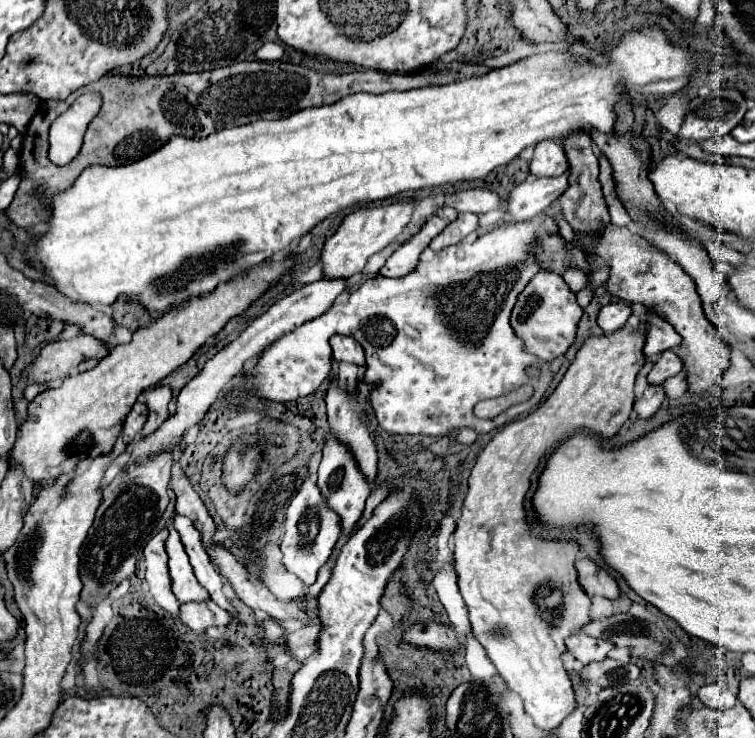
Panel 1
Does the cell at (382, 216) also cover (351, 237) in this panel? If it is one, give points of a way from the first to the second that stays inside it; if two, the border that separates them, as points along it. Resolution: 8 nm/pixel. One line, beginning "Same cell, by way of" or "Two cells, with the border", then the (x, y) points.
Same cell, by way of (372, 232)

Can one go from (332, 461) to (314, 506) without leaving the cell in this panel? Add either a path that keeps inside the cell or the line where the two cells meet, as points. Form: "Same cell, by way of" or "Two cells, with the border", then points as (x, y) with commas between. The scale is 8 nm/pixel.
Two cells, with the border (317, 473), (316, 480), (319, 492), (322, 494), (323, 500), (326, 500), (327, 508), (333, 509), (338, 514), (341, 537)

